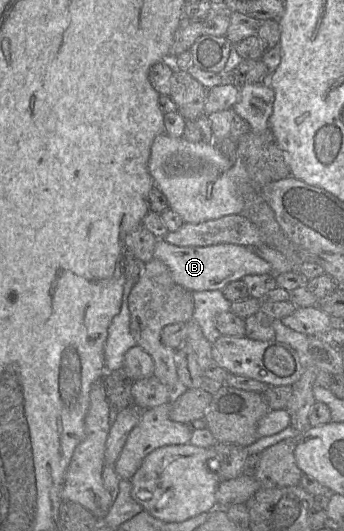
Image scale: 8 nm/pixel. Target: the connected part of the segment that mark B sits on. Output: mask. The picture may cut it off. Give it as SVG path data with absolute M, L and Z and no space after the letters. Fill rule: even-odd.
M157 239L154 258L162 261L170 270L175 282L190 291L221 290L230 282L242 280L246 275L273 274L271 265L255 254L250 247L237 244L217 244L210 246L177 246Z

